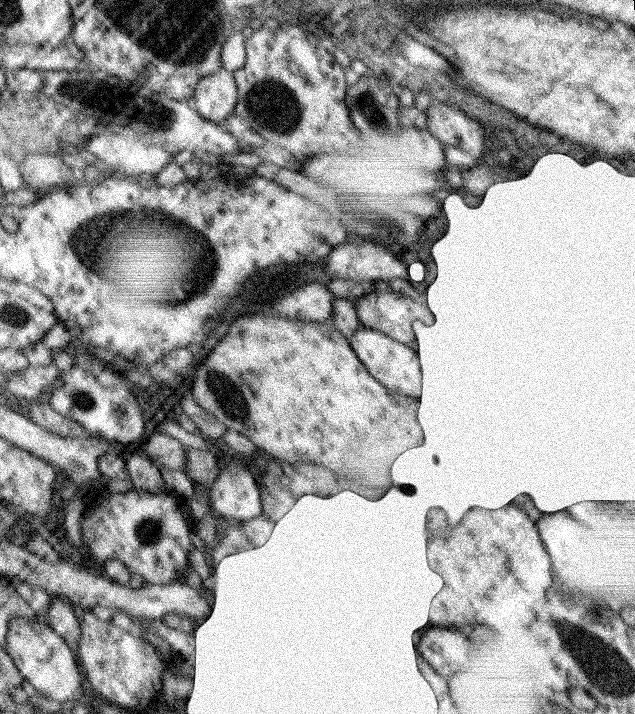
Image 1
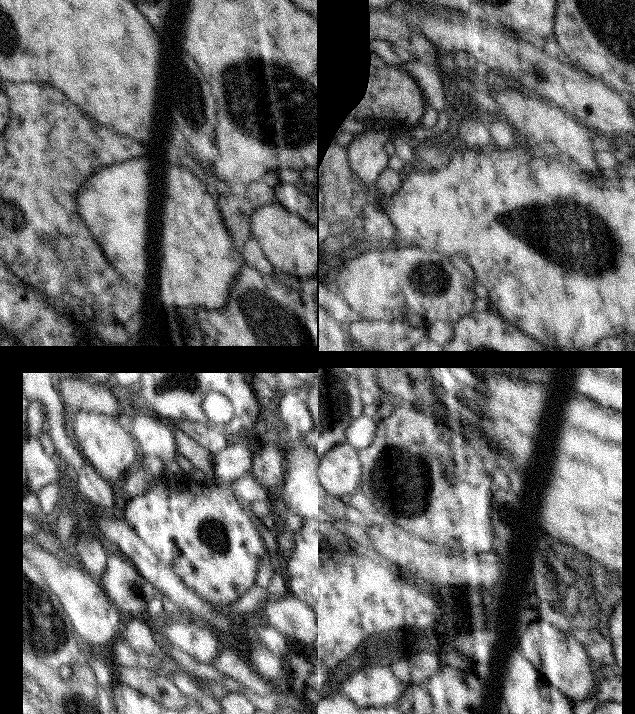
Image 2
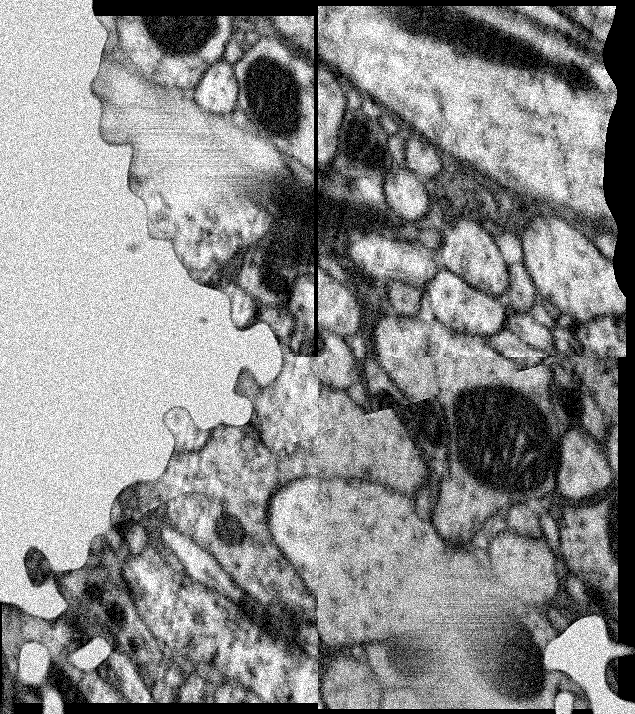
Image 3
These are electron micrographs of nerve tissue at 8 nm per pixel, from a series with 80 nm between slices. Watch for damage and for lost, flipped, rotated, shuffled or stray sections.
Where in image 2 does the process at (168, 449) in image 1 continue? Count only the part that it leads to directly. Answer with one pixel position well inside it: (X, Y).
(236, 462)

